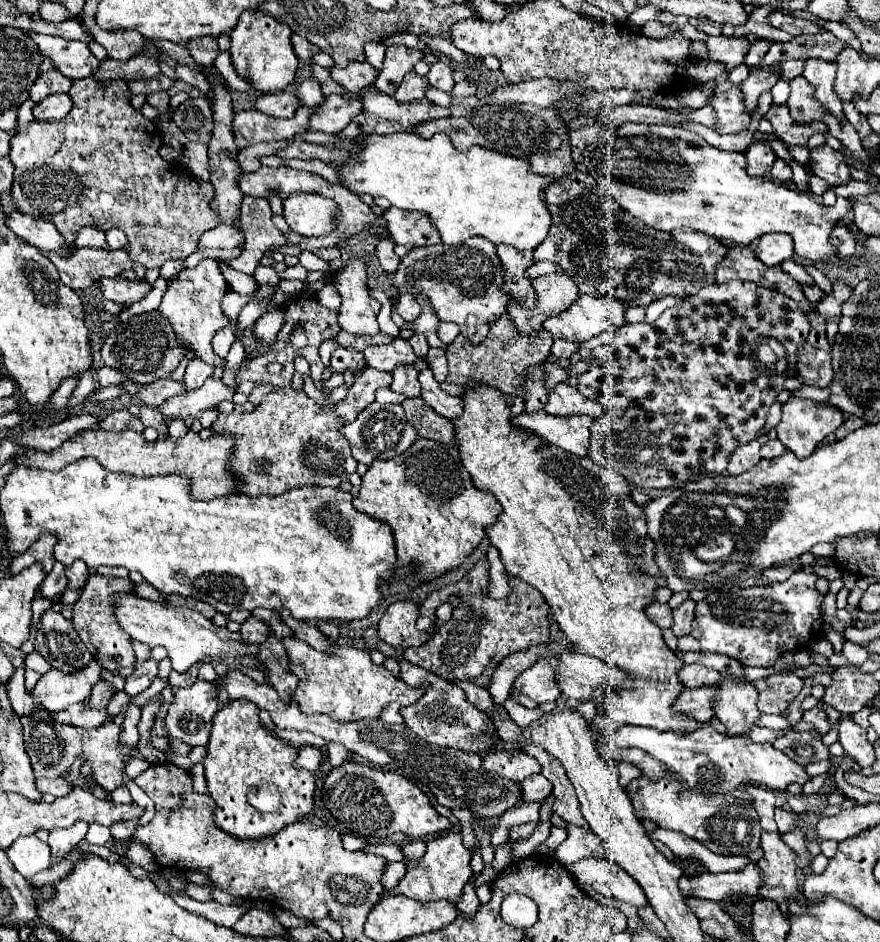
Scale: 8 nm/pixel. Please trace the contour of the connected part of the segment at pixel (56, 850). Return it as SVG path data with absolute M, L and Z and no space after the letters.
M77 821L75 827L69 827L69 829L53 829L49 833L47 845L51 847L51 865L61 863L79 845L79 841L85 839L87 827L89 825L85 821Z

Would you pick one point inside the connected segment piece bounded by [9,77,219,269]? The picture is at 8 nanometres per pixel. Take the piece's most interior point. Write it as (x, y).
(100, 166)

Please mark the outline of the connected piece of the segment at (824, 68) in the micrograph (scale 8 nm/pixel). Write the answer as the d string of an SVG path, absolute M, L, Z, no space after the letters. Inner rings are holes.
M805 59L805 67L803 67L803 77L815 87L815 99L821 101L835 117L843 117L843 105L841 99L837 97L833 83L835 83L835 71L837 71L837 63L831 61L823 61L823 59Z

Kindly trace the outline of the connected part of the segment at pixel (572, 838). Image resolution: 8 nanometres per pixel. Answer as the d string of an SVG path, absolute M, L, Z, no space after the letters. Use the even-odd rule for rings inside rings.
M567 825L567 831L569 831L567 839L555 851L557 859L563 865L571 865L585 857L604 858L604 848L597 835L575 825Z

